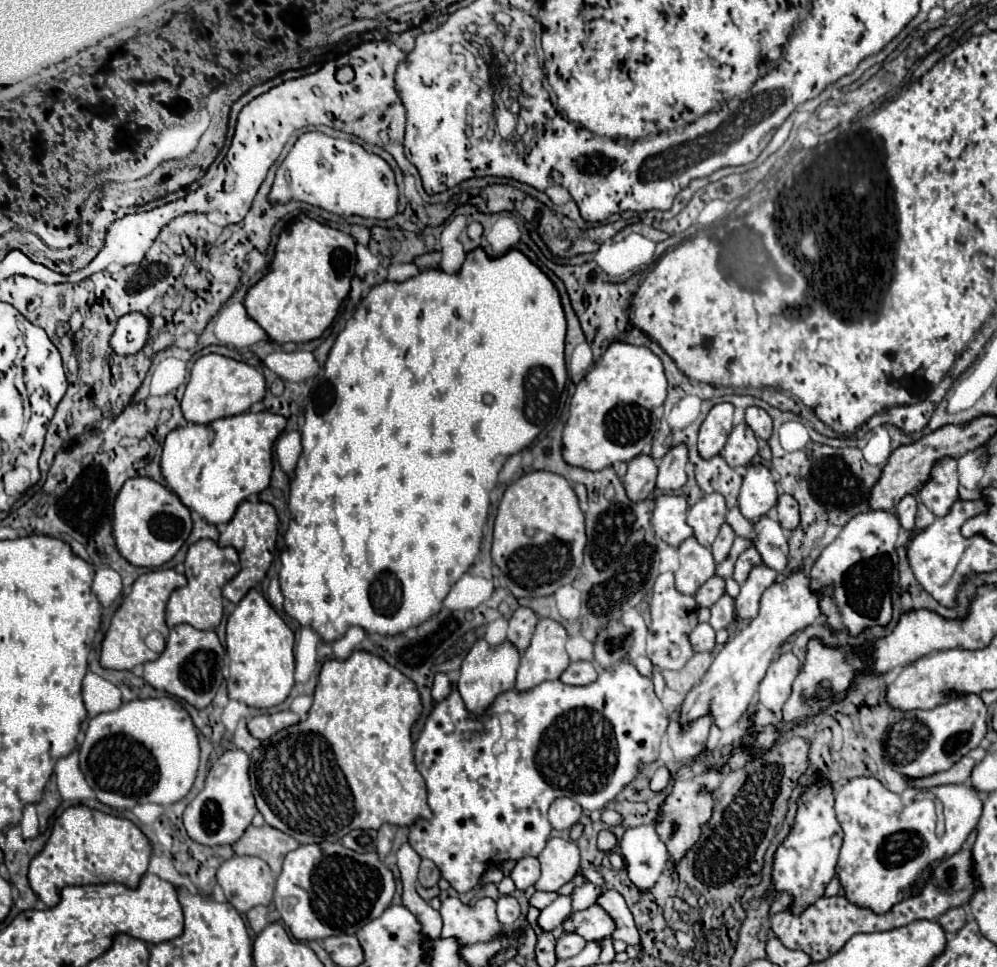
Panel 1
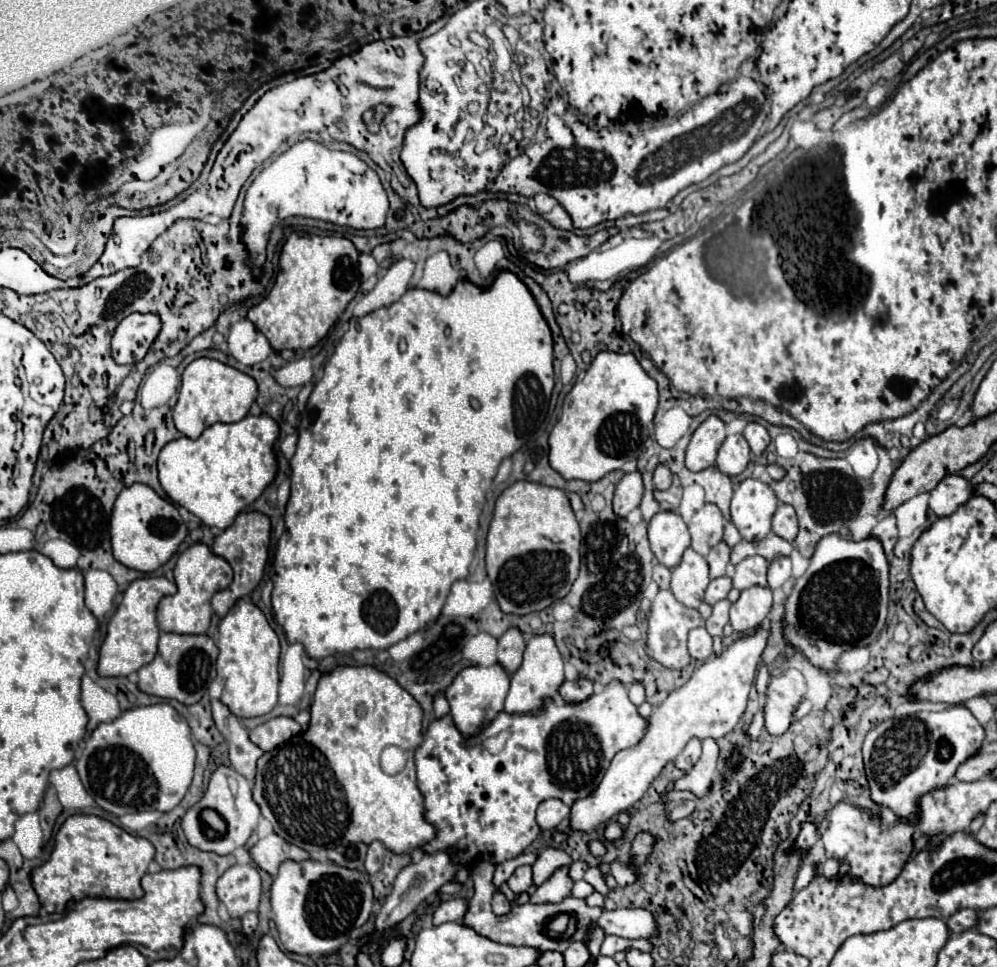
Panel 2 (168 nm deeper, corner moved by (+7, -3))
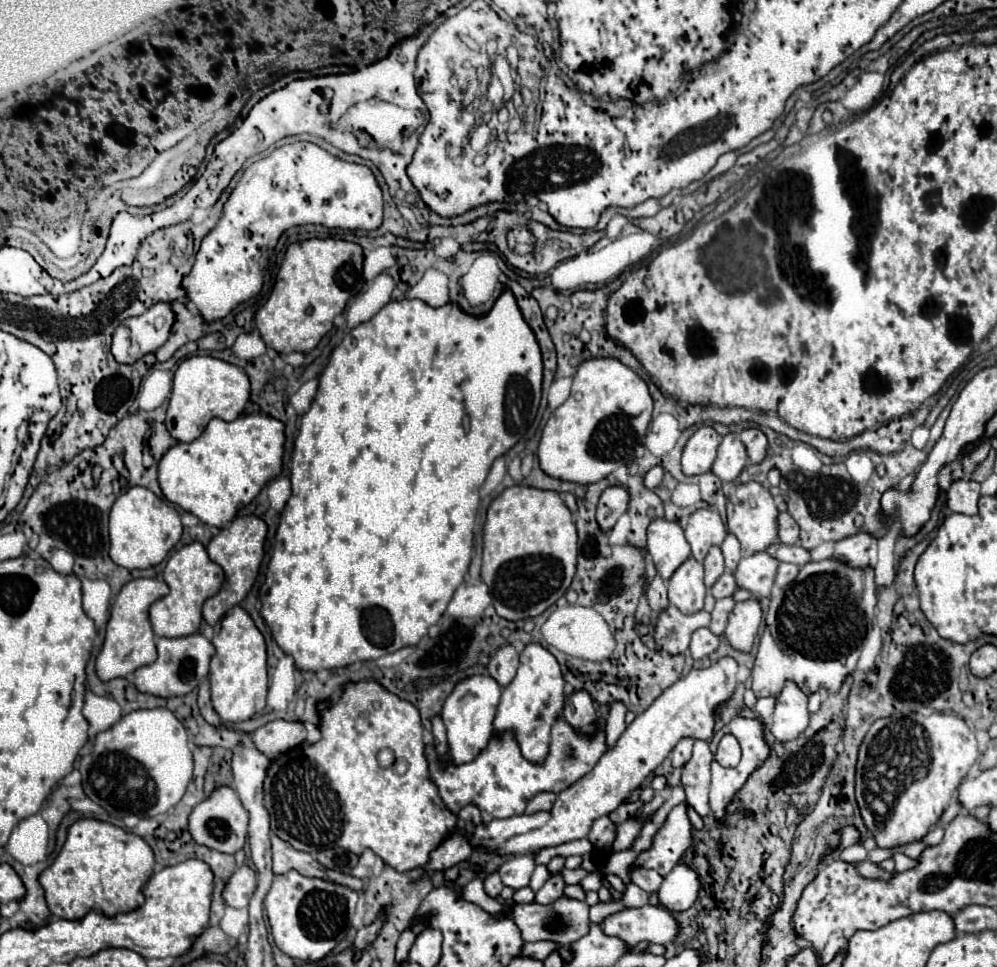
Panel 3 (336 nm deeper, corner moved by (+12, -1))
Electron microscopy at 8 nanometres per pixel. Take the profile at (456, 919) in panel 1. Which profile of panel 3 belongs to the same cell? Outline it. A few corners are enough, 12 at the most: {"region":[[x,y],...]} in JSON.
{"region":[[588,903],[510,905],[524,941],[570,945],[590,931]]}

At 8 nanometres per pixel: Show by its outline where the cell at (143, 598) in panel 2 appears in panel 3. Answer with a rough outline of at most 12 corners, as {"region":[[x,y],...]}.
{"region":[[158,579],[120,589],[96,659],[102,681],[154,663],[148,619],[168,595]]}

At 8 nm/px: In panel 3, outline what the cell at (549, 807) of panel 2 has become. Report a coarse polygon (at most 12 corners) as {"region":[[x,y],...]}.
{"region":[[538,793],[526,805],[526,813],[550,811],[556,793]]}

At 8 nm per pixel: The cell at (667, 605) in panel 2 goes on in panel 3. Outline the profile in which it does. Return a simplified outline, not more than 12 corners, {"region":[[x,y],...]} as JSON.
{"region":[[670,605],[658,617],[654,639],[678,655],[690,635],[710,625],[710,613],[684,615]]}

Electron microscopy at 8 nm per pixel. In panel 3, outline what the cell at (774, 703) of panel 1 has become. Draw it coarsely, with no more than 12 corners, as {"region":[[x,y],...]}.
{"region":[[788,681],[770,731],[784,743],[808,727],[808,697]]}

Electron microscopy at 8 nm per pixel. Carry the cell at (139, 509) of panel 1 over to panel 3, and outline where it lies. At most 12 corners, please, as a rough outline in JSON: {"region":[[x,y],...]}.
{"region":[[146,487],[110,511],[110,557],[126,569],[166,559],[180,515]]}

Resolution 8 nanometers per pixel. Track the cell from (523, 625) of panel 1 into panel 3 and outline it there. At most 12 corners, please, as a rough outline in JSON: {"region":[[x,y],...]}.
{"region":[[512,645],[500,647],[488,663],[488,673],[506,687],[518,669]]}

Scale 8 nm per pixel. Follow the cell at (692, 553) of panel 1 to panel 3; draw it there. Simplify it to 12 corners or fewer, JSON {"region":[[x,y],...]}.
{"region":[[690,557],[668,581],[682,613],[704,607],[704,567]]}

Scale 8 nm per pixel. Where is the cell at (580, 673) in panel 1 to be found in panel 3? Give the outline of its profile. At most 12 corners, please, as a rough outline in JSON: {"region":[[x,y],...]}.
{"region":[[588,691],[566,699],[562,717],[582,735],[598,729]]}

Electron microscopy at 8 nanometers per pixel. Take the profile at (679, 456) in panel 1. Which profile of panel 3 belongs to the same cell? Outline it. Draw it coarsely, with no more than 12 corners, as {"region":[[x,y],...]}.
{"region":[[652,467],[644,475],[644,485],[654,489],[662,483],[664,469]]}

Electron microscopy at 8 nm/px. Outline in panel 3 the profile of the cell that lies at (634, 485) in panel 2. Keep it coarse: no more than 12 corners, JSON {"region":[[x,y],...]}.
{"region":[[608,487],[598,503],[596,521],[610,531],[628,509],[628,491]]}

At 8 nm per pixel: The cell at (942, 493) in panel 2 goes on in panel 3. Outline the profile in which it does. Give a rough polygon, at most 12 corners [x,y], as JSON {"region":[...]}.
{"region":[[956,481],[948,489],[948,507],[976,515],[980,483]]}

